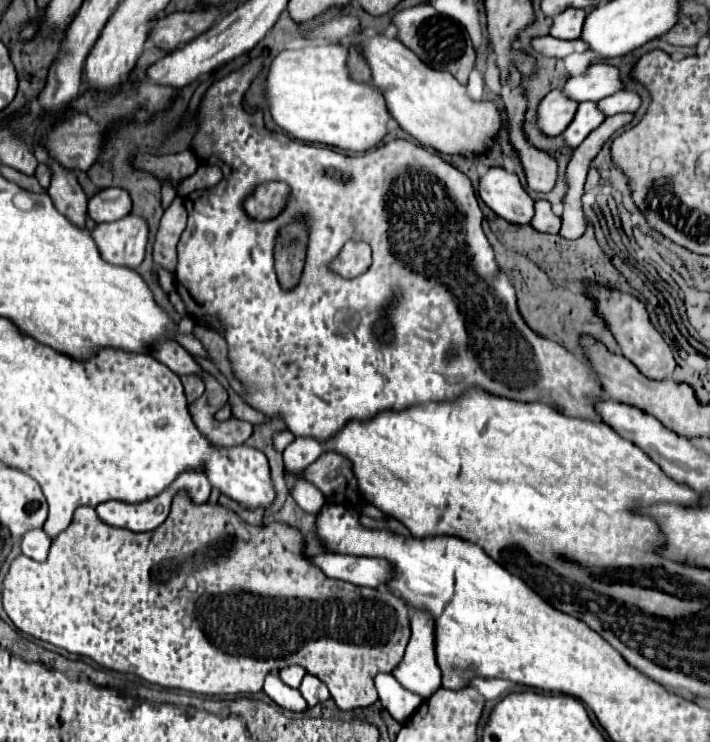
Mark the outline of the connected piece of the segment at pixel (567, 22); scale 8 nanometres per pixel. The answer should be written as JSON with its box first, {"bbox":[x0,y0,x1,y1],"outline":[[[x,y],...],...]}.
{"bbox":[549,9,587,39],"outline":[[[567,9],[559,15],[555,15],[549,35],[557,37],[557,39],[579,39],[585,17],[587,15],[583,9]]]}

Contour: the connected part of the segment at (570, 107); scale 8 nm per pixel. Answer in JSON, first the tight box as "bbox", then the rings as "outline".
{"bbox":[537,91,577,137],"outline":[[[551,91],[537,107],[537,127],[547,137],[557,137],[573,121],[577,103],[567,99],[561,91]]]}

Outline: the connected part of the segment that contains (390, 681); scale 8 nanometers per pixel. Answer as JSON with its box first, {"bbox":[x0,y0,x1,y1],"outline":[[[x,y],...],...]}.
{"bbox":[375,673,423,723],"outline":[[[377,673],[375,689],[379,693],[379,701],[391,713],[391,717],[399,723],[407,721],[423,701],[419,695],[401,687],[401,683],[397,683],[393,673]]]}

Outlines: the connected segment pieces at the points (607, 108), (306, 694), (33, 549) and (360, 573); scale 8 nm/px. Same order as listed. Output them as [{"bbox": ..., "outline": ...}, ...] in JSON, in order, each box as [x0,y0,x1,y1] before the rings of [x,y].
[{"bbox":[597,91,641,117],"outline":[[[619,91],[615,95],[609,95],[601,101],[597,101],[597,107],[601,109],[601,113],[605,117],[609,117],[609,115],[615,115],[615,113],[625,113],[625,111],[635,113],[639,109],[639,103],[641,103],[639,95],[629,93],[629,91]]]},{"bbox":[299,673,329,707],"outline":[[[309,673],[303,677],[303,681],[299,685],[299,691],[301,691],[301,695],[303,695],[303,699],[307,701],[309,707],[313,707],[313,705],[329,699],[329,691],[327,691],[325,683],[319,681],[317,677],[309,675]]]},{"bbox":[21,527,51,561],"outline":[[[43,527],[29,529],[25,531],[25,535],[21,535],[21,553],[35,561],[45,561],[49,545],[51,545],[51,539]]]},{"bbox":[309,553,391,587],"outline":[[[321,553],[309,557],[309,561],[319,567],[327,577],[347,581],[359,587],[381,587],[391,577],[389,563],[385,563],[383,559]]]}]

